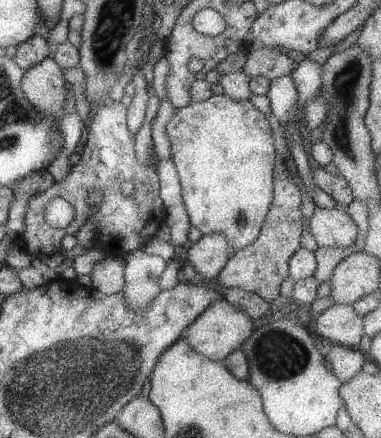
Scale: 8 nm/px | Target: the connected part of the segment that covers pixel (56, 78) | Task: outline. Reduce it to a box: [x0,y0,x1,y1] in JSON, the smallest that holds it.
[20,55,68,126]

